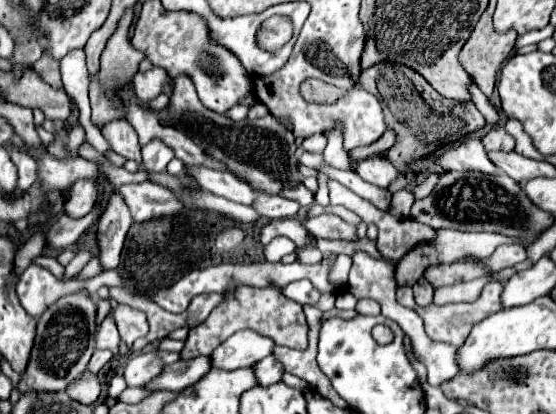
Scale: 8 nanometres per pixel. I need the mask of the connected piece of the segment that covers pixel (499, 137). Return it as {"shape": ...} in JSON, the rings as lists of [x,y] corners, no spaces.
{"shape":[[[497,123],[483,137],[483,145],[485,145],[487,151],[497,151],[497,149],[501,149],[501,151],[513,151],[515,139],[505,131],[503,123]]]}

